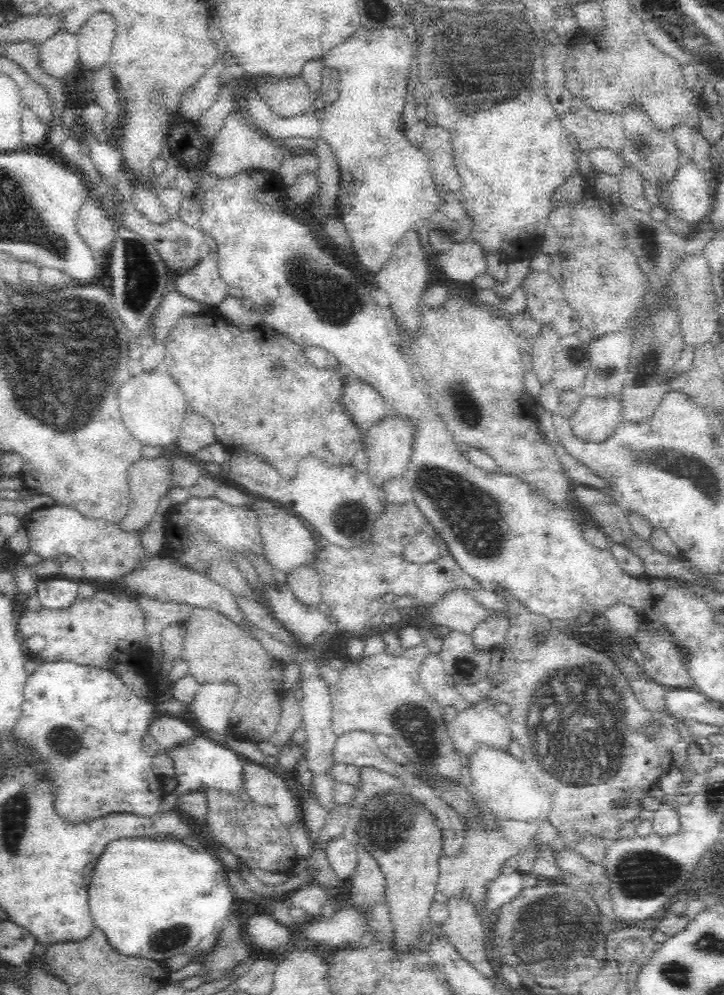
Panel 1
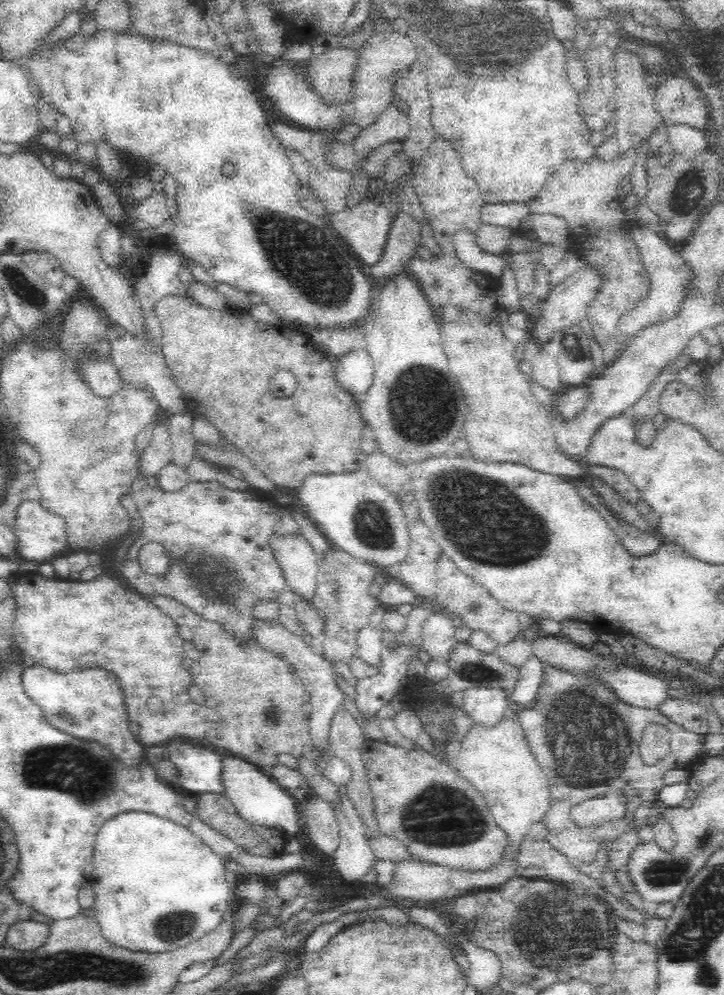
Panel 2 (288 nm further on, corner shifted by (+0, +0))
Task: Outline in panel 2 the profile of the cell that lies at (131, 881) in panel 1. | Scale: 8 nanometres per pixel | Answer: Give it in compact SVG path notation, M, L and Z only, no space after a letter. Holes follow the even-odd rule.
M124 812L104 824L94 844L94 872L90 876L96 898L96 912L102 936L116 948L144 954L160 954L184 948L202 940L224 922L226 902L232 890L226 882L226 864L204 846L204 842L188 828L142 812Z

